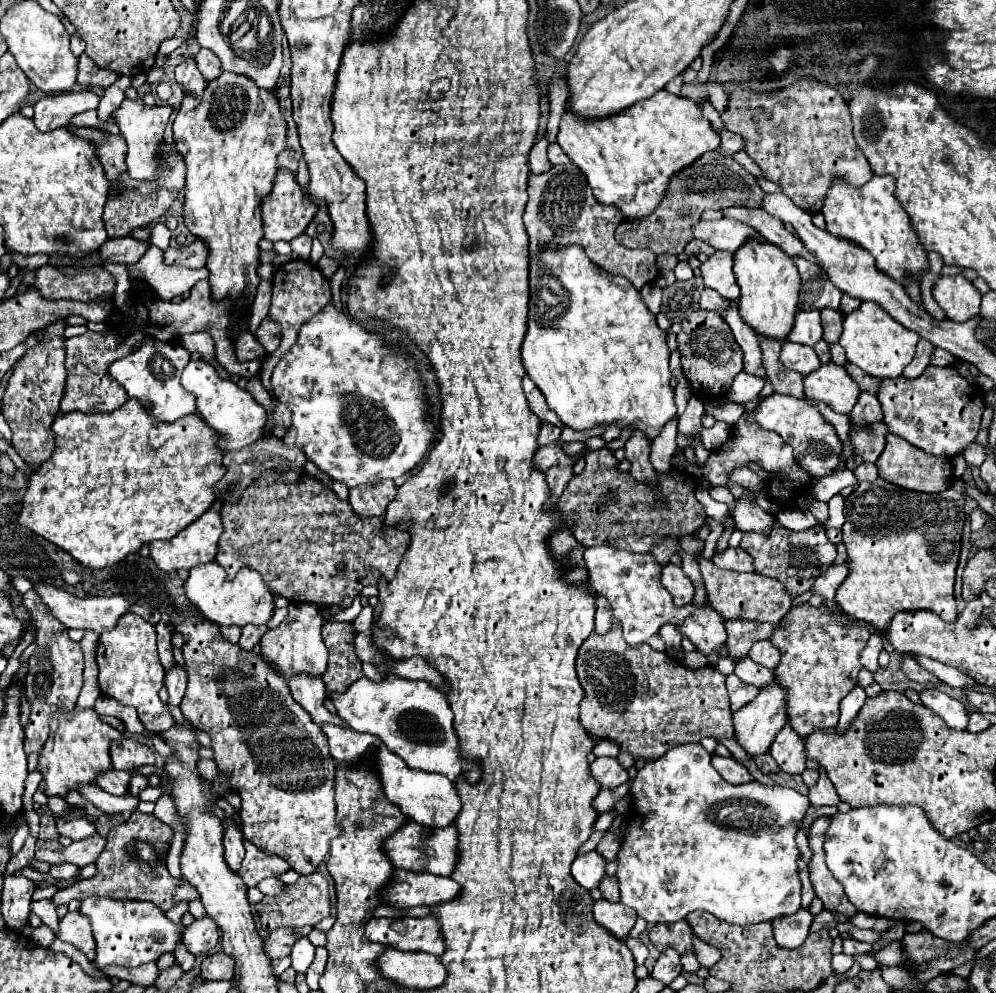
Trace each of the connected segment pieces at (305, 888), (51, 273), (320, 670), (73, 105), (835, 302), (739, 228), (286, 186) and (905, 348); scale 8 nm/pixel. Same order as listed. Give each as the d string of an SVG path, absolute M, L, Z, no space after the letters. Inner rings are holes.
M300 877L296 883L286 885L282 895L274 897L264 897L258 905L256 911L260 915L262 927L268 927L268 931L274 931L278 927L304 927L304 925L316 925L330 913L330 899L328 899L328 885L324 877Z
M44 265L36 271L34 287L48 301L100 301L104 297L108 297L108 301L114 301L116 279L102 265L86 269L74 277L68 277L58 269Z
M290 603L288 611L290 611L288 617L276 629L270 629L262 637L262 641L260 641L262 657L286 681L300 675L300 673L306 673L310 677L322 677L326 673L326 663L328 663L328 649L326 649L322 635L320 635L320 629L324 625L322 609L312 603Z
M92 91L80 93L62 93L62 95L48 95L34 105L34 125L38 131L54 131L58 127L66 127L70 117L82 111L96 109L100 97Z
M794 261L802 279L798 309L838 309L840 307L840 289L828 279L822 279L822 269L810 261Z
M722 217L720 221L698 221L694 229L694 237L710 243L714 249L730 251L730 253L736 253L750 239L756 239L758 243L766 243L766 239L760 237L756 229L748 227L742 221L726 219L726 217Z
M280 167L274 177L274 187L270 195L264 197L264 237L268 241L292 241L304 233L316 211L318 205L304 195L304 189L294 179L294 173Z
M864 301L860 309L844 317L844 331L838 343L846 349L848 361L858 365L864 373L878 379L892 379L900 377L902 369L912 361L918 341L920 337L916 337L916 333L896 325L896 321L892 321L892 317L888 317L880 305L874 301Z

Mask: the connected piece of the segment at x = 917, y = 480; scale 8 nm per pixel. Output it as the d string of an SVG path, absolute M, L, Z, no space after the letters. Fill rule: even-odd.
M888 433L886 449L882 451L882 457L876 461L876 467L878 467L878 475L884 481L894 483L902 489L910 489L910 491L940 493L952 485L952 461L948 461L946 457L934 457L924 451L918 451L912 445L908 445L908 441L892 433Z

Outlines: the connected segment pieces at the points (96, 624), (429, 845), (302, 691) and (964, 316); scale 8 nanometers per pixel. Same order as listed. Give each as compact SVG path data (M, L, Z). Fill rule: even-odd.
M34 585L34 589L40 593L40 599L44 599L44 603L50 607L50 613L56 615L56 619L60 619L66 627L76 627L76 629L92 629L98 635L102 635L104 631L110 631L118 625L118 619L122 615L126 615L132 607L130 601L126 601L120 595L114 597L74 597L62 589L50 587L50 585Z
M414 821L404 823L404 827L400 827L392 835L388 835L386 841L382 843L384 853L392 861L392 867L406 869L406 871L424 871L426 869L428 873L442 875L442 877L450 877L450 873L456 867L456 861L458 861L456 845L458 845L458 831L454 825L444 827L444 829L428 829Z
M296 677L296 681L290 681L290 691L292 697L308 711L312 721L316 721L318 727L332 723L348 729L348 723L344 723L338 715L332 715L326 707L322 707L326 697L326 689L322 681L308 681L308 677Z
M962 275L940 277L934 283L934 299L950 321L968 321L980 313L980 293Z

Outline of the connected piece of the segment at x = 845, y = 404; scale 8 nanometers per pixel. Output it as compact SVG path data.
M826 363L816 373L804 377L804 393L808 399L826 403L832 411L848 415L856 405L860 389L844 367Z

